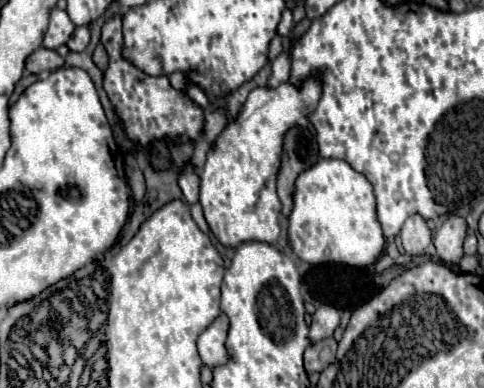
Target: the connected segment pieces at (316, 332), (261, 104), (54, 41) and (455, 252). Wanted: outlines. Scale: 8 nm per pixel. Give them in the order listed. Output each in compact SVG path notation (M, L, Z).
M321 305L313 317L311 317L311 325L309 325L309 341L311 345L315 345L321 339L327 339L333 335L333 331L339 325L339 311L331 305Z
M311 75L301 85L293 85L289 81L281 83L279 87L255 87L247 101L243 103L237 117L233 117L225 129L217 135L215 143L207 151L207 161L201 171L201 195L199 201L203 205L205 219L215 233L215 237L225 247L237 247L243 241L267 241L271 245L277 243L281 235L279 215L281 215L281 201L277 197L277 173L279 173L279 161L283 155L283 139L285 133L301 125L305 127L309 123L309 113L315 109L317 101L321 97L321 77Z
M53 9L51 11L51 19L49 19L49 29L45 33L45 39L43 39L43 47L47 49L57 49L59 45L65 45L67 39L71 37L75 25L71 23L69 15L63 11L63 9Z
M449 215L435 233L435 247L445 263L459 263L463 257L463 239L467 223L459 215Z

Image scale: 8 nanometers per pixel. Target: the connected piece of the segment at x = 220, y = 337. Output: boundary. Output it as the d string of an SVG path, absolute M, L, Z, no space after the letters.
M221 313L197 339L199 357L209 369L215 369L215 365L223 365L223 361L227 361L227 331L229 321L227 315Z

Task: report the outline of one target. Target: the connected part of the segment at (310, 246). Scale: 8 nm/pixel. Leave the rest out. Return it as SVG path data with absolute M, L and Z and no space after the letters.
M319 159L297 177L293 201L295 207L289 215L287 237L289 247L299 259L311 265L341 263L369 267L383 253L385 237L377 219L373 185L349 163L339 159Z

